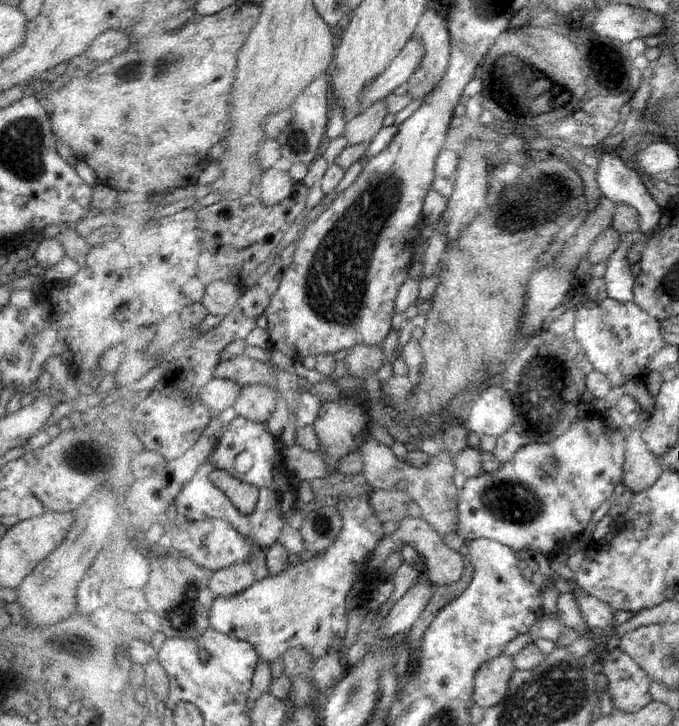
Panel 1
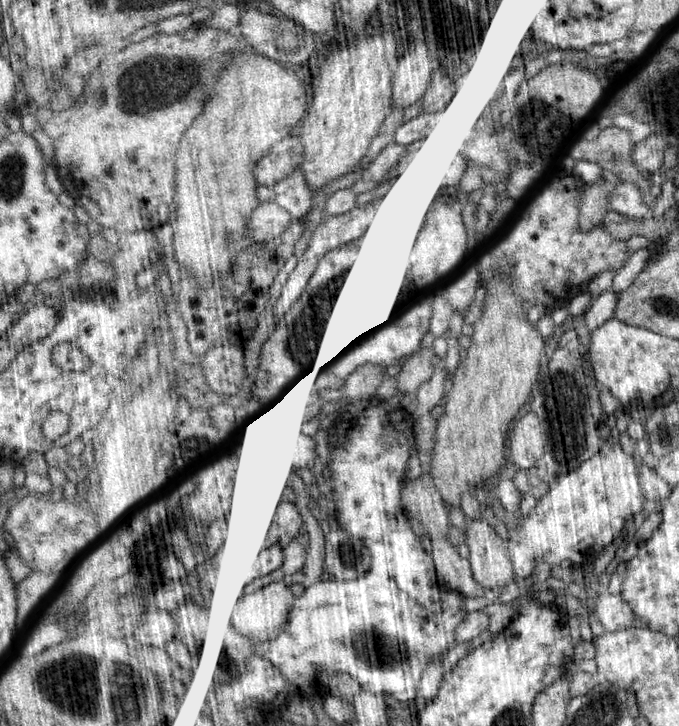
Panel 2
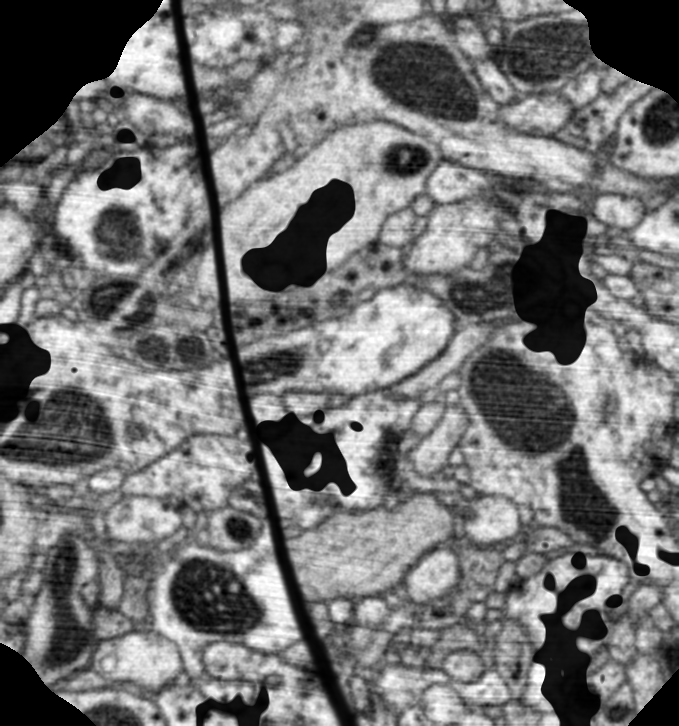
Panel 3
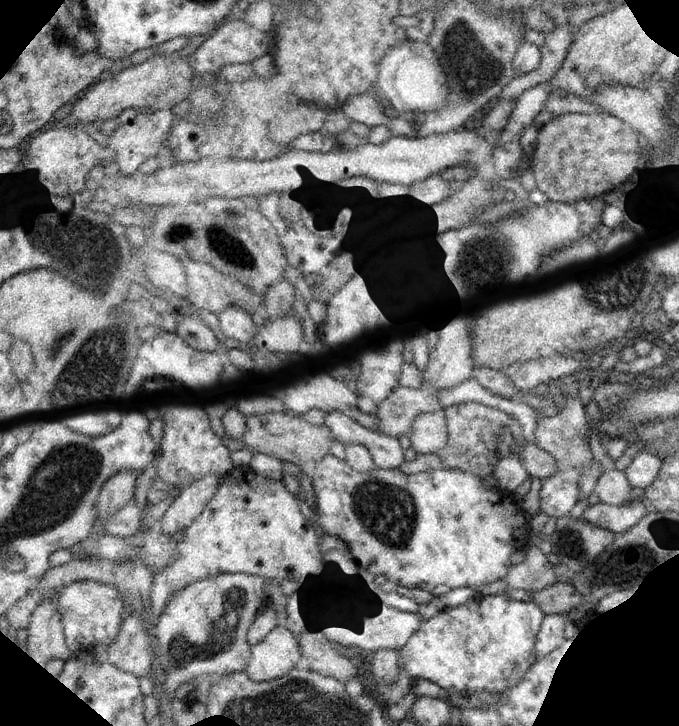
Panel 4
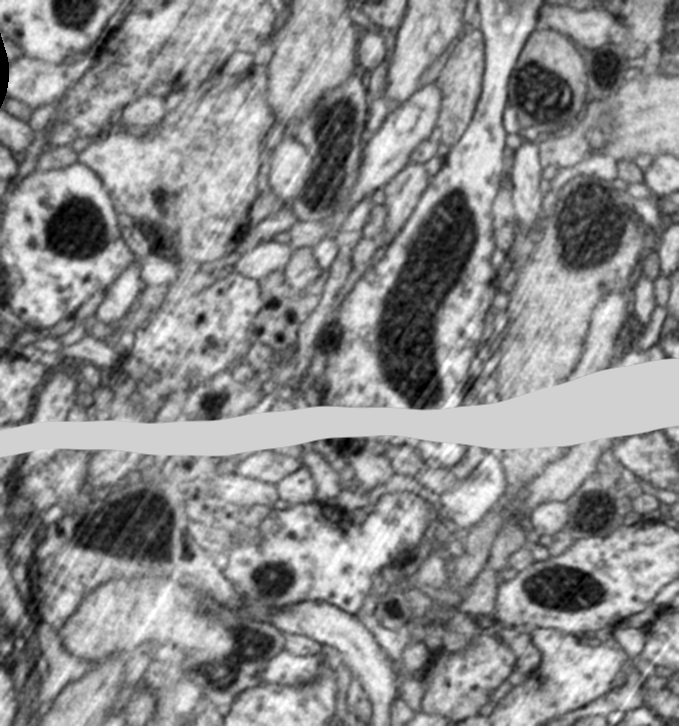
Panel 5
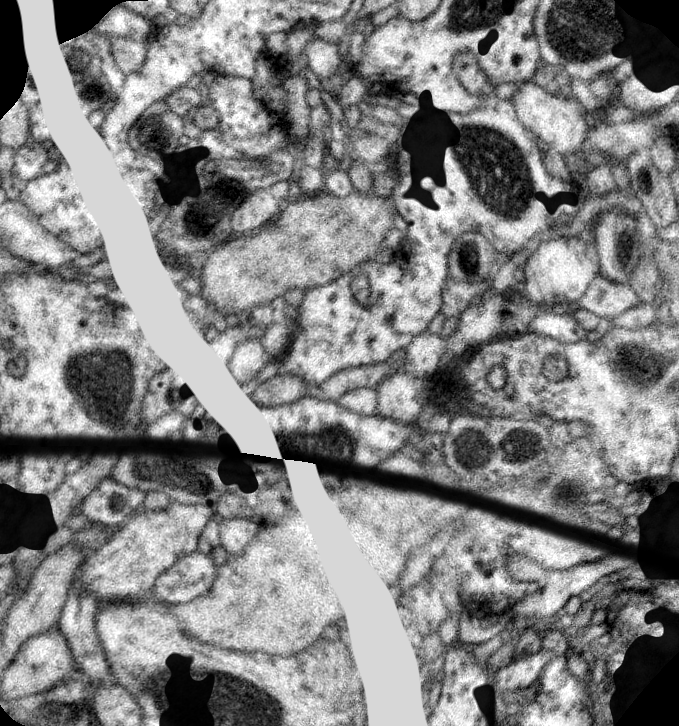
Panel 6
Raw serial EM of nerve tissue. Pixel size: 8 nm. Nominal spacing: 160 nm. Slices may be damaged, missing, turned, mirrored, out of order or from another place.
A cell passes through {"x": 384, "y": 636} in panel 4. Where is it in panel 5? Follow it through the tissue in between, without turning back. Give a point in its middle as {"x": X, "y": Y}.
{"x": 572, "y": 676}

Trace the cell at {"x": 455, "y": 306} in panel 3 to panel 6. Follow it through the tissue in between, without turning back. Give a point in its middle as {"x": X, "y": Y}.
{"x": 145, "y": 463}

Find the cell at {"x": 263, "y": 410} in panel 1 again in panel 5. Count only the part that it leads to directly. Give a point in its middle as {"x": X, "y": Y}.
{"x": 300, "y": 488}

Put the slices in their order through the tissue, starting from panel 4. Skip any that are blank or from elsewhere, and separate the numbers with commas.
4, 5, 1, 2, 6, 3

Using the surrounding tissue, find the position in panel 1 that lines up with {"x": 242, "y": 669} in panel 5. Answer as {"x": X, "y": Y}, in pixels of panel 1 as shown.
{"x": 176, "y": 602}

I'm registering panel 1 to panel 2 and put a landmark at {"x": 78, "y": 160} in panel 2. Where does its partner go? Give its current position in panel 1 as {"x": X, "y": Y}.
{"x": 97, "y": 126}

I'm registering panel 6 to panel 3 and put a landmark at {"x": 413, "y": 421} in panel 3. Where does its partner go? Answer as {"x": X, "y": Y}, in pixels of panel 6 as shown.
{"x": 244, "y": 363}

